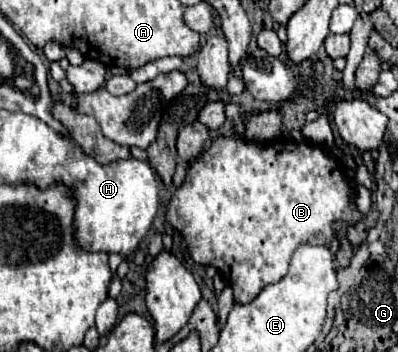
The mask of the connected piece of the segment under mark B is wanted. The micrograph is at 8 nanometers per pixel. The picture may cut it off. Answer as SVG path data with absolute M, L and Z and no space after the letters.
M218 137L190 163L184 183L170 199L166 219L174 229L184 233L192 259L200 265L216 267L224 281L232 283L236 303L250 303L266 285L286 275L290 255L298 245L330 245L334 237L332 221L348 221L354 225L360 219L354 193L354 187L346 183L344 165L316 143L308 145L296 143L294 139L276 139L258 147L246 139Z

